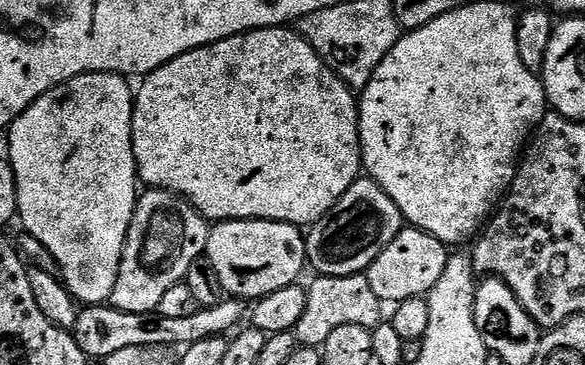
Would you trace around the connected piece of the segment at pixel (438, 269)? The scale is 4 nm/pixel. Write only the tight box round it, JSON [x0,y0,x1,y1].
[364,226,448,305]

